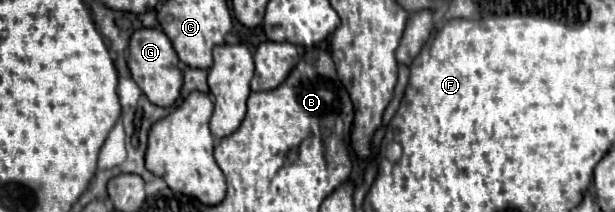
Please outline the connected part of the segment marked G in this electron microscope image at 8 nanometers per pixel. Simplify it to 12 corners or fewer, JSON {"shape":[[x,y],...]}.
{"shape":[[160,28],[132,34],[128,68],[152,104],[178,100],[184,78]]}

